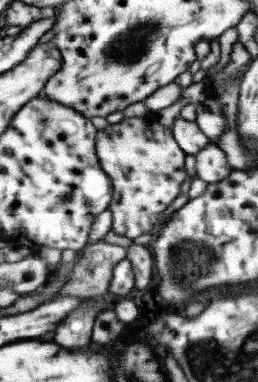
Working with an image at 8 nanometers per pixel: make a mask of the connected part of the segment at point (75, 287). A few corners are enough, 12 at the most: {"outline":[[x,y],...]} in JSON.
{"outline":[[91,243],[50,300],[107,294],[125,247]]}

